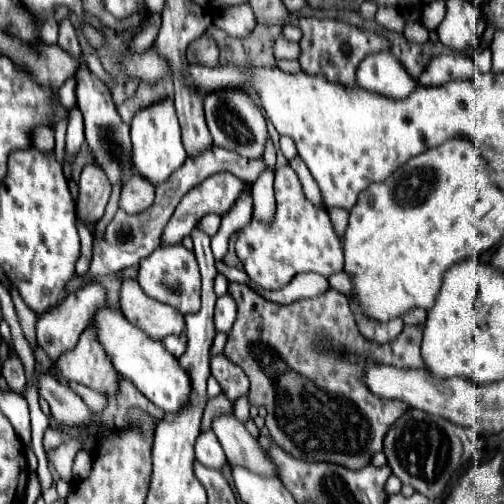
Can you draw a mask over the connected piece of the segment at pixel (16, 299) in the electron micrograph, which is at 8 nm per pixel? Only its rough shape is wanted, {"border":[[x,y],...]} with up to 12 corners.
{"border":[[13,284],[9,289],[23,333],[34,351],[38,317]]}

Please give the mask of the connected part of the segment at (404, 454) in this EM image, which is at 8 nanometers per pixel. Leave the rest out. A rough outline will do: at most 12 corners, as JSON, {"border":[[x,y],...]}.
{"border":[[409,408],[383,440],[387,464],[429,500],[463,464],[463,430]]}

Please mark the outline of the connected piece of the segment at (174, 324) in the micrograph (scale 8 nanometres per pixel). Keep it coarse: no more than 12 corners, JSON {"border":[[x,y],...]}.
{"border":[[121,286],[123,316],[149,338],[185,332],[177,308],[141,290]]}

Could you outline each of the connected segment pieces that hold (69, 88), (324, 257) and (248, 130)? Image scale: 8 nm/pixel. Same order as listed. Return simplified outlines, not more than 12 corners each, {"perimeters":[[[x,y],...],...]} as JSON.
{"perimeters":[[[75,78],[59,88],[59,100],[69,110],[77,104]],[[291,166],[275,170],[273,224],[235,242],[255,284],[343,270],[329,214]],[[245,88],[205,94],[213,142],[263,156],[267,126]]]}

